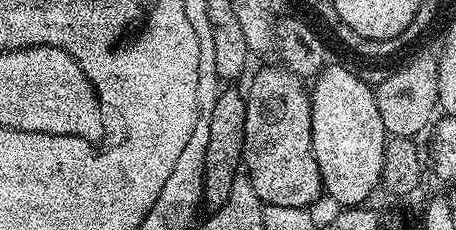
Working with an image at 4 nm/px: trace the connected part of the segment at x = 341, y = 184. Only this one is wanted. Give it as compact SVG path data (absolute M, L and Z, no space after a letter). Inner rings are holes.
M330 68L330 72L320 74L318 89L312 90L312 150L316 154L316 166L320 166L322 186L325 195L331 196L338 206L362 206L382 182L384 150L388 133L384 118L376 106L375 89L366 80L358 82L359 73L350 76L344 68Z

